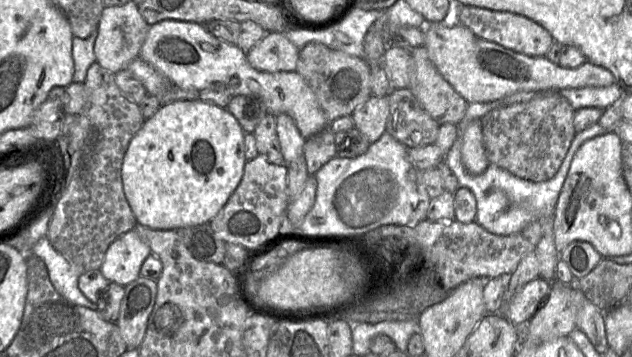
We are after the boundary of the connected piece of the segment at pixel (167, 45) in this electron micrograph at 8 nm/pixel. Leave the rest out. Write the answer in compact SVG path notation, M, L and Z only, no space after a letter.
M167 19L150 25L139 57L181 89L210 89L227 92L231 96L247 95L257 98L264 104L268 114L277 116L285 113L291 116L305 139L323 131L331 123L327 120L316 95L298 72L264 72L254 69L247 60L247 52L236 44L215 37L203 24Z

